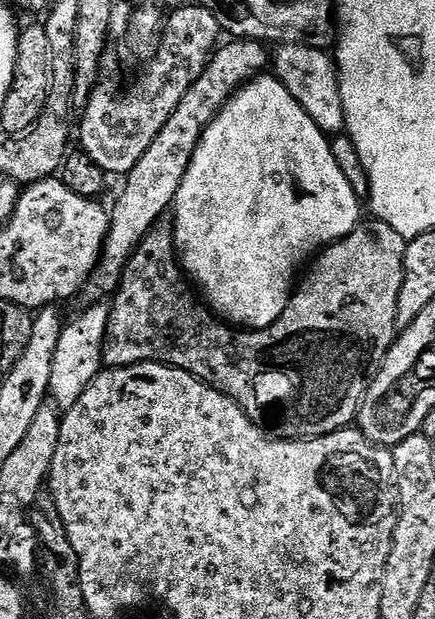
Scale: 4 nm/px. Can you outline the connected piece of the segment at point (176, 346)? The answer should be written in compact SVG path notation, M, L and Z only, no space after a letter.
M166 220L158 221L131 256L113 295L102 349L103 363L113 368L159 362L188 372L228 395L253 422L282 440L319 438L347 429L357 419L366 389L382 369L382 361L400 330L398 305L408 239L388 228L386 222L375 221L373 225L359 224L341 242L333 242L321 251L305 271L306 279L304 274L297 283L279 318L263 330L247 330L231 329L204 305L178 260L173 225Z

